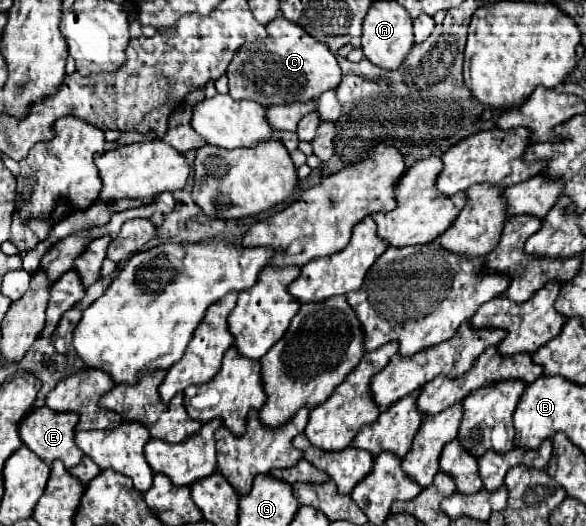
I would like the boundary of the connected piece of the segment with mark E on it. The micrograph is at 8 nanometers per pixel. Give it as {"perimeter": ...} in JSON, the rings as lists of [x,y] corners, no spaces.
{"perimeter":[[[46,406],[42,408],[36,408],[36,410],[30,410],[22,420],[20,420],[20,426],[18,426],[18,434],[22,438],[22,442],[32,450],[36,452],[46,464],[52,464],[54,460],[62,460],[64,466],[70,470],[74,468],[80,460],[82,460],[82,450],[76,448],[74,444],[74,426],[78,422],[78,414],[74,412],[54,412]]]}

